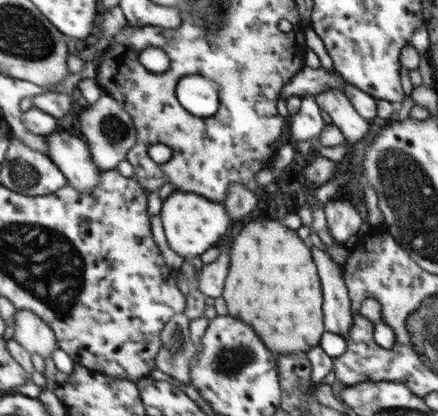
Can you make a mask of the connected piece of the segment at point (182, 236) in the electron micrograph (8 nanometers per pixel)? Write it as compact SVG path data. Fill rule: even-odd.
M174 191L163 200L160 218L170 248L184 259L200 257L228 230L229 209L193 192Z

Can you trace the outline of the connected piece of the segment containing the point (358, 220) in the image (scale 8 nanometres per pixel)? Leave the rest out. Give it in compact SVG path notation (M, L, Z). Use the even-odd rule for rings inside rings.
M335 196L333 199L325 204L325 217L328 220L332 238L344 244L350 236L358 235L364 220L358 214L358 210L350 202L346 202L348 198ZM333 199L336 199L336 202Z

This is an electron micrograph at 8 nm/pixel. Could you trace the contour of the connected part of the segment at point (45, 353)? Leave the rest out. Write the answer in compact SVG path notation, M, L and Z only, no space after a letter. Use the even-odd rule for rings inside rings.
M18 308L12 336L30 354L38 354L44 359L52 357L57 350L55 333L37 314Z

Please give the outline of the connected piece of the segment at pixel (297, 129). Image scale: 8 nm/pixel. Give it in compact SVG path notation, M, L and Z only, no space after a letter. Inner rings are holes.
M315 95L301 97L301 107L292 116L290 130L293 140L314 143L319 139L319 132L324 125L324 118L320 115L320 107Z

